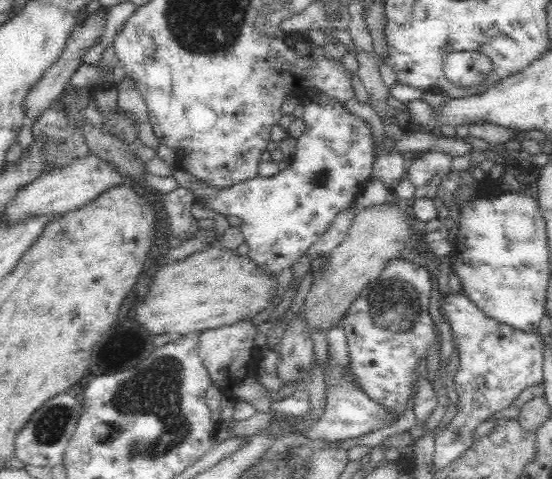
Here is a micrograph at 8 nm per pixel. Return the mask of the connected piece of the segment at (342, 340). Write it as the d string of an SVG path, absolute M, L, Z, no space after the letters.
M338 319L326 334L328 357L323 368L323 380L327 389L327 404L320 420L315 421L313 428L305 431L310 439L324 439L324 441L342 441L366 435L370 431L388 426L388 412L384 406L378 406L362 389L356 387L348 375L349 351L346 334L343 328L343 319Z

